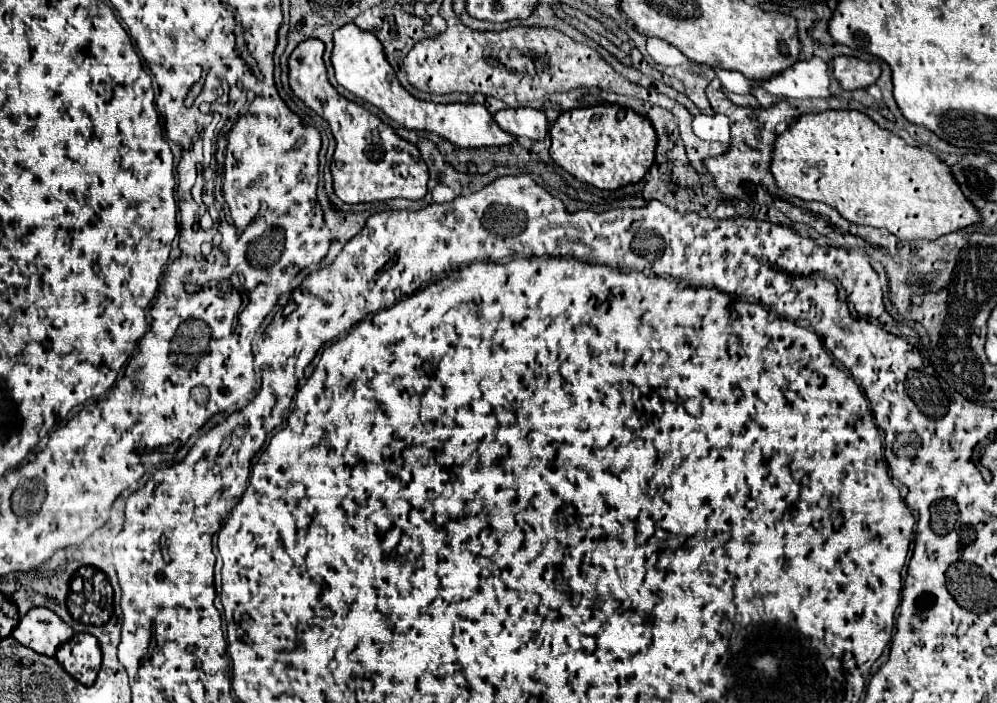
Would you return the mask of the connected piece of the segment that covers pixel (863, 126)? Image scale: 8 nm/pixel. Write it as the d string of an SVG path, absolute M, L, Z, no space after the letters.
M823 111L795 119L775 141L771 173L785 193L803 201L821 201L855 225L881 227L899 239L933 241L973 223L981 223L981 213L963 195L949 167L933 151L907 145L901 137L881 129L861 111Z

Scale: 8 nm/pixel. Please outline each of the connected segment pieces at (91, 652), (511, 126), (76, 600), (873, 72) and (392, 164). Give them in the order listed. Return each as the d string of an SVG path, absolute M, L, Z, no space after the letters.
M75 633L73 639L63 643L57 649L59 665L79 683L93 685L101 665L101 649L99 641L89 633Z
M531 107L501 109L495 113L495 121L503 131L521 139L531 139L531 141L543 141L549 129L545 111L531 109Z
M95 567L79 569L71 579L69 613L83 623L101 625L113 615L113 589L107 575Z
M843 55L833 59L833 75L845 91L855 91L873 85L881 75L881 67L875 61L867 63L857 57Z
M307 39L295 47L289 57L289 85L293 93L325 121L329 121L337 141L331 173L335 195L345 203L373 203L395 197L423 199L427 193L427 165L421 161L419 149L401 139L393 127L383 123L365 107L347 101L327 79L323 63L325 45L317 39Z

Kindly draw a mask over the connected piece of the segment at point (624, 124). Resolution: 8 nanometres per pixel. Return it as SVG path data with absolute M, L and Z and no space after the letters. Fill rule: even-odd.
M599 103L565 111L555 121L549 135L549 153L557 165L561 165L579 181L609 191L639 183L653 165L657 145L657 135L649 119L637 111L629 111L613 103Z

